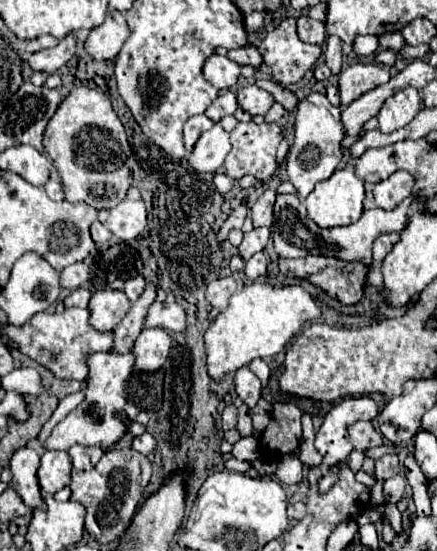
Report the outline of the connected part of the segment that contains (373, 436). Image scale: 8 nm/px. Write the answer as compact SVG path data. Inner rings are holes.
M355 422L349 428L349 438L353 442L353 448L359 452L365 452L367 448L383 444L383 434L375 428L373 422Z

